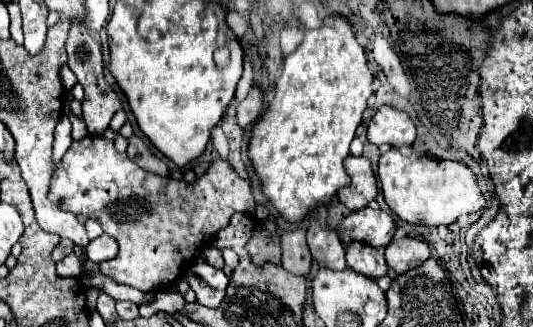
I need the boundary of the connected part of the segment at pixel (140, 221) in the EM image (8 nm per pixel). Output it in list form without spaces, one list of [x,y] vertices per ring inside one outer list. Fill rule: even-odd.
[[[94,135],[70,145],[62,169],[52,177],[48,197],[60,209],[96,219],[118,241],[118,255],[104,261],[100,271],[116,283],[140,291],[162,291],[180,281],[198,251],[210,245],[230,217],[236,211],[254,215],[256,205],[250,181],[238,177],[222,157],[216,157],[194,183],[186,183],[138,167],[126,153],[114,149],[114,141]]]

